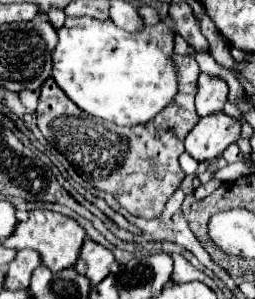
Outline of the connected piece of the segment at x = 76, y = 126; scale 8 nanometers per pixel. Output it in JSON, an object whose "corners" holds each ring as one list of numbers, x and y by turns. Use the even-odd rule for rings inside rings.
{"corners":[[174,56,178,60,178,96,174,96,174,104,164,108,154,116,154,120,146,124,138,124,134,128,122,128,92,116,86,116,78,106,66,100,64,92,58,92,58,86,52,78,48,78,40,88,38,102,38,128,42,136,52,144,66,160,74,166,74,170,88,182,92,188,104,190,112,194,122,208,138,218,158,218,164,210,166,200,180,186,185,174,178,164,178,156,182,154,182,142,188,132,198,122,198,114,194,108,194,96,198,92,198,64,194,58]]}

